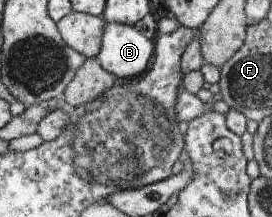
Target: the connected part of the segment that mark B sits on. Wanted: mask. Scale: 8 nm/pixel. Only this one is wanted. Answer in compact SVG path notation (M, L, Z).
M107 22L102 48L96 59L107 72L115 75L118 81L123 81L142 75L149 67L153 55L154 41L147 40L135 26Z

